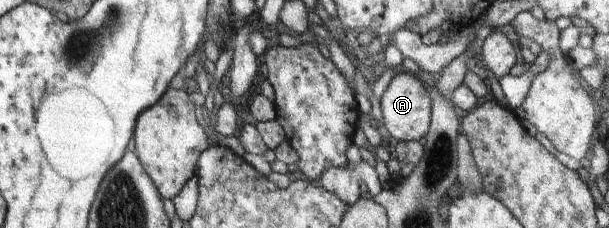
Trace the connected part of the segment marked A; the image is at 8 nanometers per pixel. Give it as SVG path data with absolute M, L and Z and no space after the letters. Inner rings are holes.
M397 70L380 99L384 127L398 141L420 141L428 133L431 123L431 107L429 88L419 75L409 74L407 70Z

